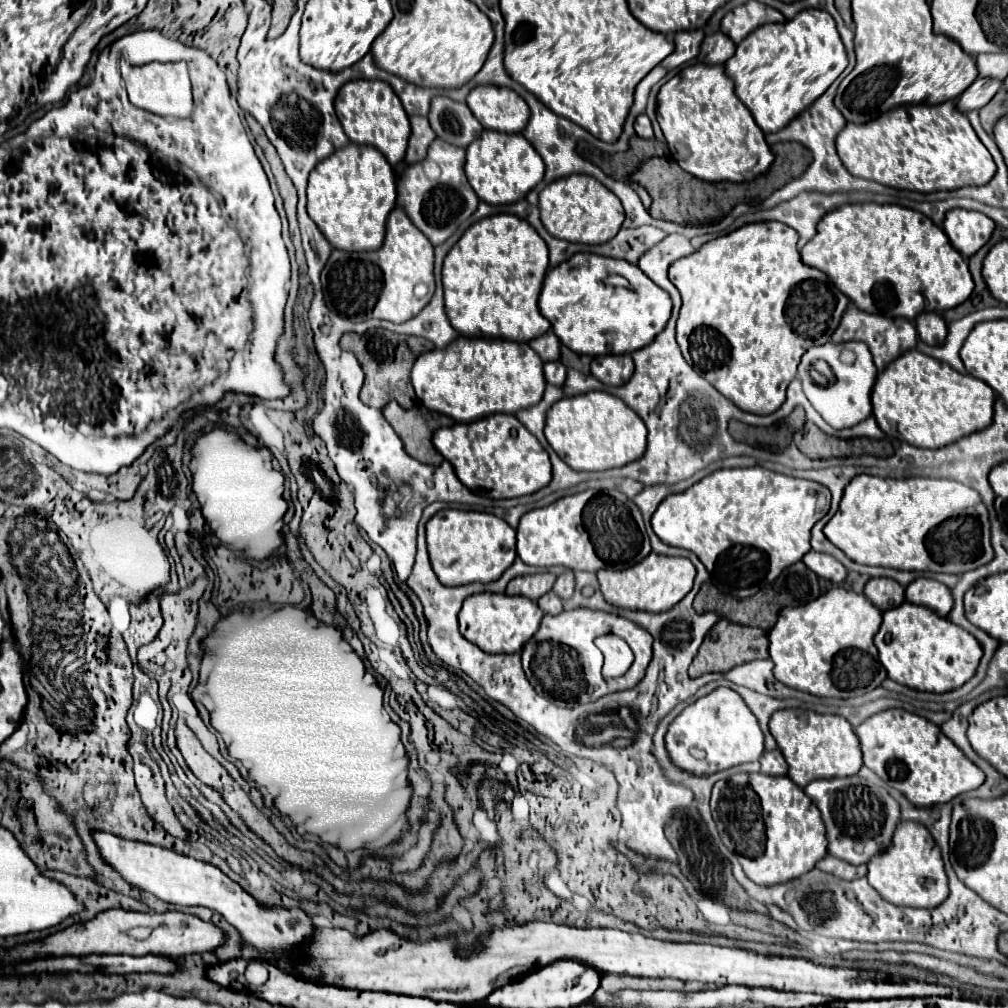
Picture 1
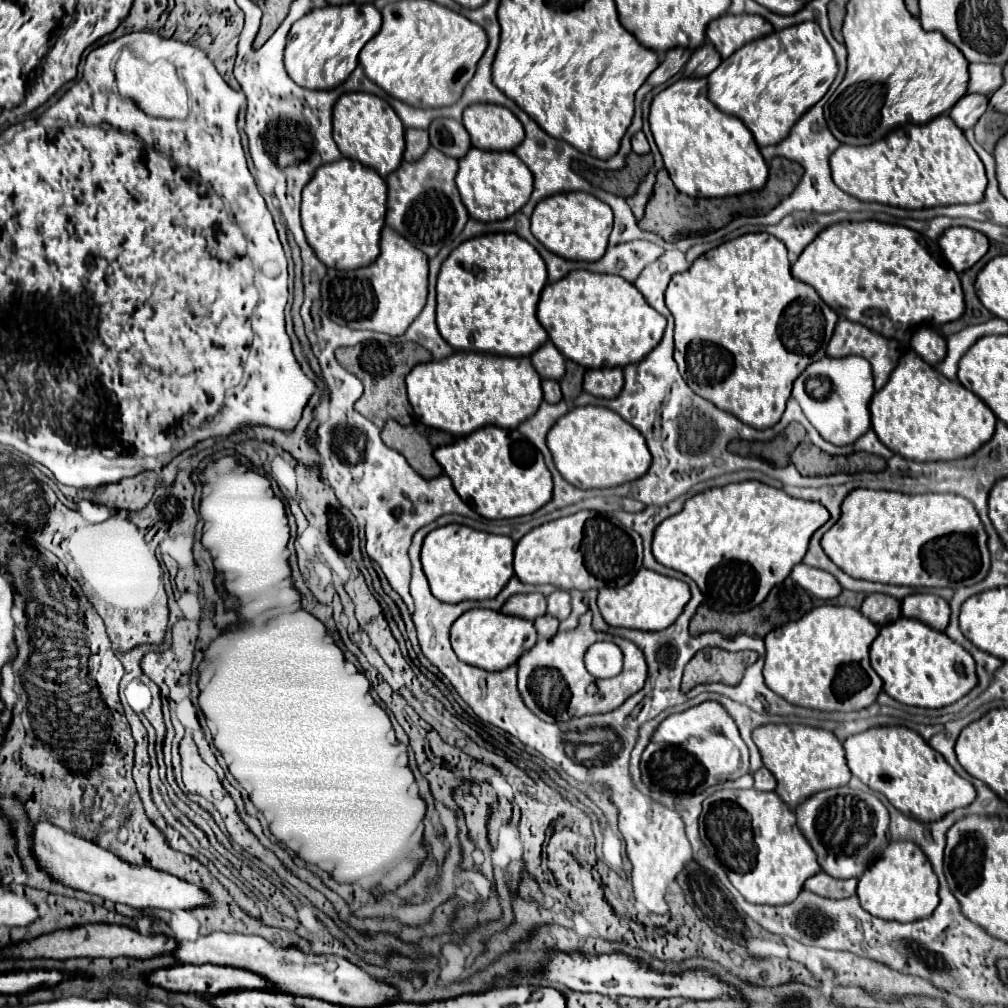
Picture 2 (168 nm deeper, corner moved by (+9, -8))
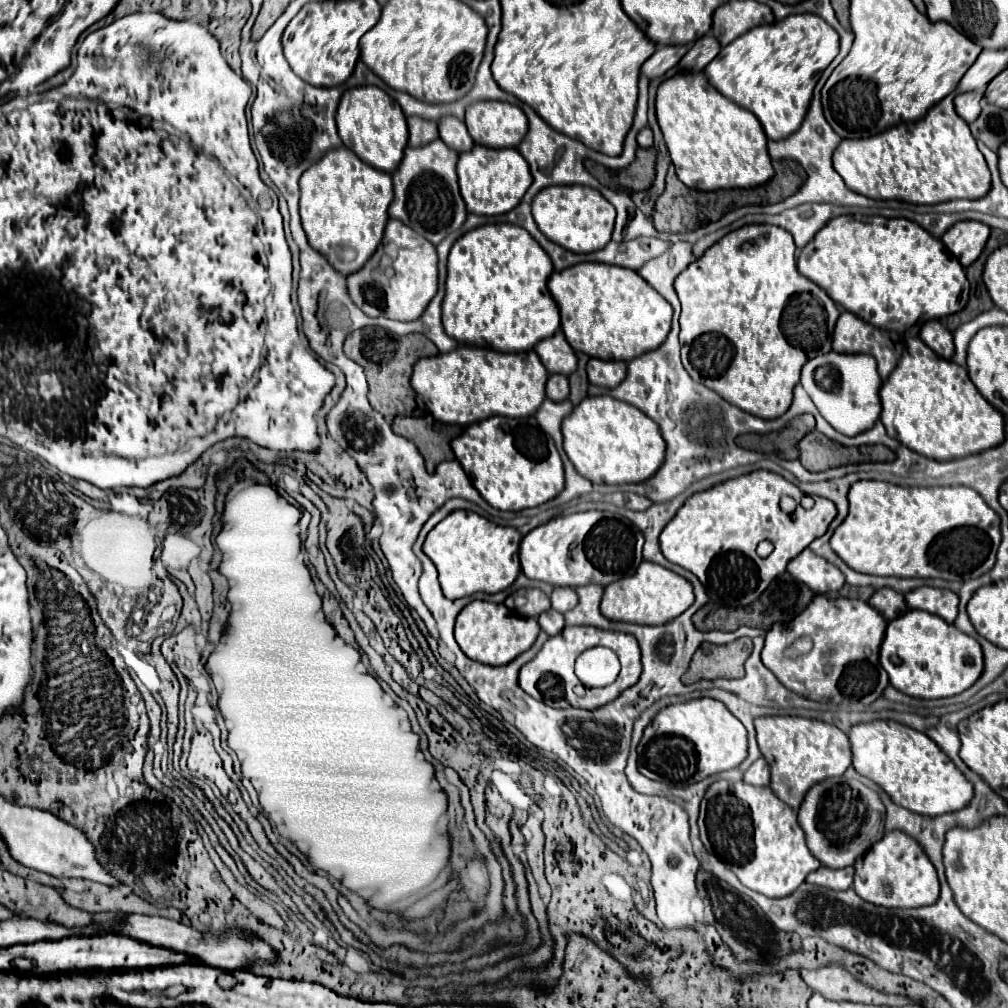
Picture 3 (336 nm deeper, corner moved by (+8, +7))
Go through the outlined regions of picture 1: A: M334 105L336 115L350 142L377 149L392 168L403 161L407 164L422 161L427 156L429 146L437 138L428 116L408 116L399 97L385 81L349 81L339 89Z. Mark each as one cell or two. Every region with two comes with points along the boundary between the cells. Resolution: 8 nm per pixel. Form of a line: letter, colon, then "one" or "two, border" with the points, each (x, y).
A: two, border (409, 116), (409, 137), (403, 157), (404, 160)

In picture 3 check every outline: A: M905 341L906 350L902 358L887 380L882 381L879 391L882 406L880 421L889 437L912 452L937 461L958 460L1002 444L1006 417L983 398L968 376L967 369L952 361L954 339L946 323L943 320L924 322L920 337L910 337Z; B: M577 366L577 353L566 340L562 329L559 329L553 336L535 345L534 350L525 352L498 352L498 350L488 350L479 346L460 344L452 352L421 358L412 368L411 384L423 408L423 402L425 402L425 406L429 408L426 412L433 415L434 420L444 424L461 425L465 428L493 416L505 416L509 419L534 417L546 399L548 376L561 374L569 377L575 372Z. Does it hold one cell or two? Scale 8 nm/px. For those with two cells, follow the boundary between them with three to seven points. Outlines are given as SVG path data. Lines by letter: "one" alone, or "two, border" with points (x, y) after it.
A: two, border (920, 337), (938, 355), (951, 360)
B: two, border (534, 350), (542, 365), (550, 374)

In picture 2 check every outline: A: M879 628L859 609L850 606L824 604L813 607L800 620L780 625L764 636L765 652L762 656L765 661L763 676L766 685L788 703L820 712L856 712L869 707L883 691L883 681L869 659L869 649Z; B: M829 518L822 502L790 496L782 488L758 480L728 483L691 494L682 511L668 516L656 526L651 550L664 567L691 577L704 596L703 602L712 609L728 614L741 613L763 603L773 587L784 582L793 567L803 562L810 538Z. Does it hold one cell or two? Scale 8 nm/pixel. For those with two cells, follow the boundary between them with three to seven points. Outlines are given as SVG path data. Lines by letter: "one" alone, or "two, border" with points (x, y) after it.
A: one
B: one

